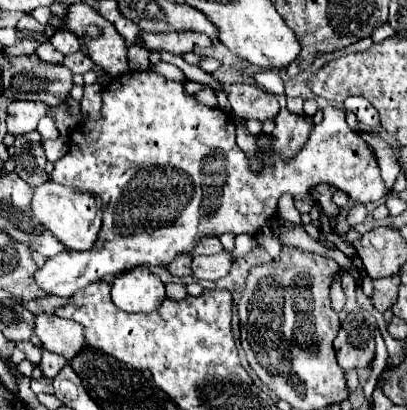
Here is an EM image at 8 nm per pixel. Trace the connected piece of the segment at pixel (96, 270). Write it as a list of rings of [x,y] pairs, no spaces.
[[[127,71],[127,75],[119,75],[119,79],[113,79],[111,83],[107,83],[105,91],[103,91],[103,109],[101,109],[101,119],[99,121],[91,121],[91,119],[83,119],[79,123],[79,127],[71,133],[71,145],[69,145],[69,153],[59,159],[55,163],[55,169],[53,169],[53,175],[51,179],[55,183],[61,183],[61,185],[69,185],[69,187],[77,187],[81,191],[89,191],[89,193],[97,193],[103,201],[103,229],[99,233],[99,239],[95,243],[95,247],[91,251],[69,251],[69,253],[59,253],[57,257],[53,259],[47,259],[45,265],[41,269],[35,271],[35,281],[37,285],[47,291],[49,295],[57,295],[57,297],[69,297],[73,293],[77,293],[79,289],[83,289],[85,285],[93,283],[93,281],[99,281],[103,279],[105,275],[111,275],[111,273],[119,273],[119,271],[125,271],[125,269],[133,269],[137,265],[167,265],[175,259],[175,255],[179,253],[191,253],[193,247],[203,239],[203,237],[219,237],[221,233],[225,231],[233,231],[235,235],[239,233],[257,233],[265,221],[273,219],[275,217],[275,209],[277,209],[277,201],[281,197],[281,193],[291,193],[291,195],[303,195],[307,191],[311,191],[315,185],[319,183],[331,183],[335,185],[337,189],[345,191],[355,203],[373,203],[373,201],[379,201],[383,199],[385,195],[389,195],[391,191],[385,187],[383,179],[381,179],[381,171],[379,171],[379,165],[369,149],[369,145],[347,125],[345,121],[345,111],[343,109],[337,109],[337,107],[325,107],[323,109],[323,123],[315,125],[311,135],[309,135],[309,141],[305,143],[305,147],[297,153],[297,157],[291,161],[291,163],[283,163],[279,157],[275,157],[275,153],[271,151],[269,147],[271,143],[271,137],[269,135],[261,135],[257,139],[257,147],[261,151],[267,151],[273,159],[275,159],[275,167],[265,167],[261,173],[253,173],[249,169],[249,163],[247,163],[247,157],[243,155],[243,151],[237,147],[235,143],[235,125],[233,125],[233,117],[221,109],[209,109],[207,105],[199,103],[195,99],[195,95],[187,93],[185,87],[183,87],[183,81],[173,81],[173,79],[165,79],[163,75],[157,75],[155,71]]]

